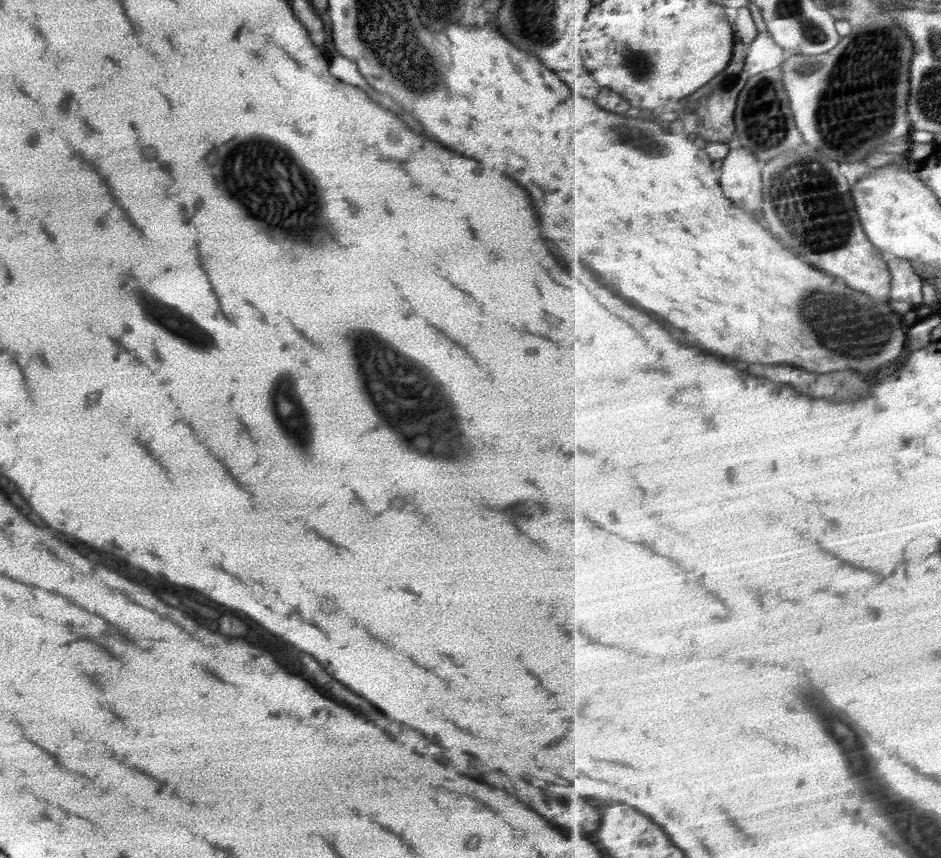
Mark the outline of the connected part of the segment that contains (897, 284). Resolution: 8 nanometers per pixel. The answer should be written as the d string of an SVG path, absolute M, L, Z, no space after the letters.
M895 258L889 261L893 272L893 291L890 300L905 300L914 303L918 308L924 305L924 285L922 279L925 274L918 275L912 261Z

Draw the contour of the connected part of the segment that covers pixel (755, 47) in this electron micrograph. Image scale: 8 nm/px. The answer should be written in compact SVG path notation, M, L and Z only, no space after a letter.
M752 2L748 8L754 16L756 26L758 26L758 38L750 44L746 66L744 66L749 78L752 78L762 72L783 66L786 56L784 56L785 48L782 48L772 36L761 9Z

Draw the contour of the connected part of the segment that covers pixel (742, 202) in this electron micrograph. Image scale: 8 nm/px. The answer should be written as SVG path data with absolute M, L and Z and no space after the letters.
M742 146L723 159L722 186L726 194L742 208L756 210L763 202L762 166L751 150Z

